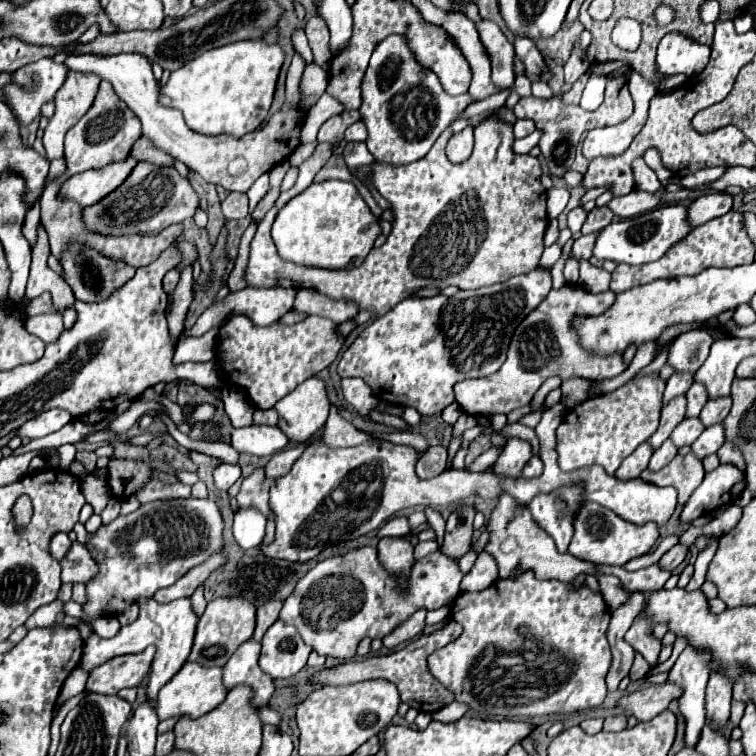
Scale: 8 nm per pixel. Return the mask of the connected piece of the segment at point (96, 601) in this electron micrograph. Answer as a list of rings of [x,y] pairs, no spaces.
[[[157,500],[149,504],[141,504],[135,512],[123,516],[119,514],[113,522],[101,524],[93,534],[87,534],[85,548],[93,556],[99,566],[99,572],[85,584],[87,600],[83,604],[83,612],[89,618],[103,618],[107,614],[121,614],[125,608],[137,602],[137,598],[151,598],[159,588],[167,588],[175,584],[189,568],[205,562],[213,552],[223,546],[223,520],[219,508],[213,500]]]

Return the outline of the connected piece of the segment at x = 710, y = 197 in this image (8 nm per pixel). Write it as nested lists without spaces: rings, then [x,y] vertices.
[[[703,194],[687,206],[687,220],[691,228],[697,228],[717,216],[723,216],[731,210],[733,198],[731,194]]]

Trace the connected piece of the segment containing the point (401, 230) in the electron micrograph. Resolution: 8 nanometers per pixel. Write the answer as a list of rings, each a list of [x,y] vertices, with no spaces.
[[[497,114],[485,116],[475,126],[475,148],[473,148],[473,154],[463,164],[451,164],[445,156],[445,144],[451,138],[451,134],[453,132],[449,128],[437,138],[437,142],[429,150],[429,160],[427,156],[423,156],[421,160],[399,168],[385,166],[379,162],[373,164],[373,170],[371,170],[375,172],[375,176],[371,176],[373,186],[391,204],[394,220],[391,222],[391,232],[385,244],[379,248],[373,248],[359,268],[337,272],[337,270],[295,266],[281,260],[277,256],[273,238],[271,238],[271,224],[275,220],[277,208],[271,208],[265,214],[265,220],[261,220],[261,224],[257,226],[255,238],[251,242],[251,254],[245,270],[247,286],[311,288],[329,296],[331,300],[349,300],[357,304],[359,310],[369,310],[375,320],[385,312],[389,312],[397,302],[405,300],[407,294],[415,294],[421,288],[443,290],[447,286],[459,286],[461,290],[477,290],[535,270],[543,254],[543,234],[547,228],[547,212],[545,212],[547,192],[539,184],[539,176],[541,176],[539,160],[529,154],[513,152],[513,142],[515,142],[513,126],[501,120]]]

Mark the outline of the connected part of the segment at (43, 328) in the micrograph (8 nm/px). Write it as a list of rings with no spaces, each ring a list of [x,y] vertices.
[[[51,312],[28,317],[25,327],[30,333],[41,338],[46,344],[57,340],[64,330],[62,315]]]

